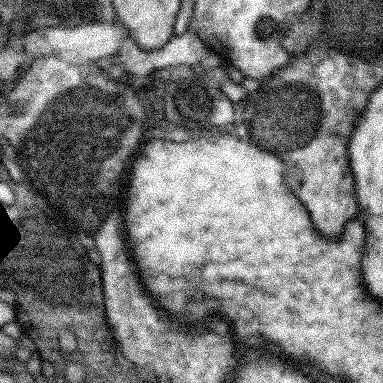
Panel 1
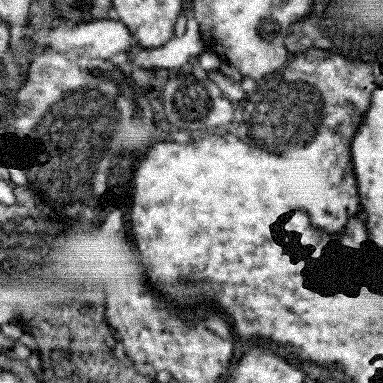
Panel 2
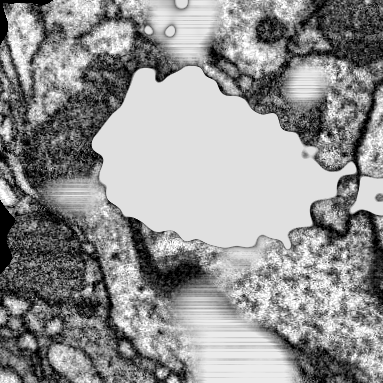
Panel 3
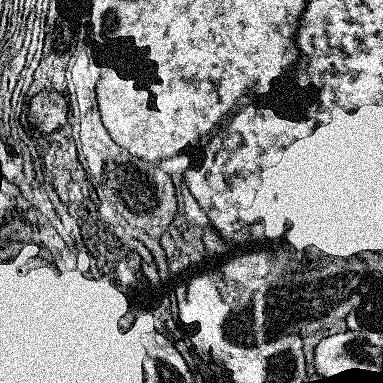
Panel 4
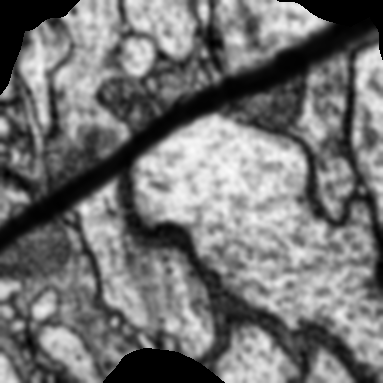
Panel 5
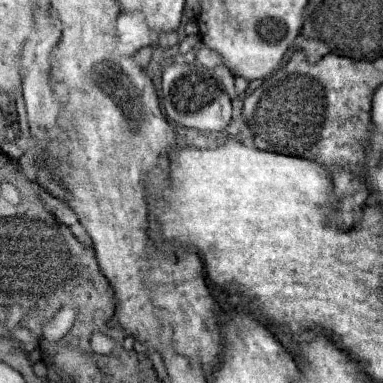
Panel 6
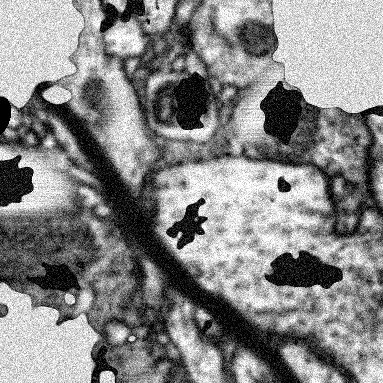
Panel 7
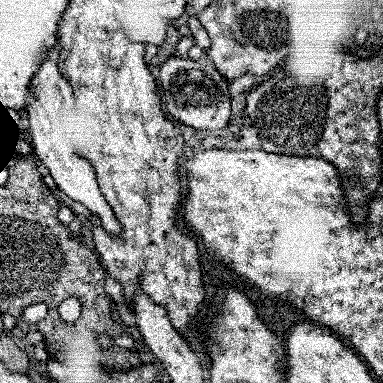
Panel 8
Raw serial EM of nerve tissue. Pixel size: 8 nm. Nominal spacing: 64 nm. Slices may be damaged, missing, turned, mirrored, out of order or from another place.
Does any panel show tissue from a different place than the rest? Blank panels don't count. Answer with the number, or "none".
4

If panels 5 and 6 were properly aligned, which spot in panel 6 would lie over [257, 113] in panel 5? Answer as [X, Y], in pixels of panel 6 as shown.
[274, 141]

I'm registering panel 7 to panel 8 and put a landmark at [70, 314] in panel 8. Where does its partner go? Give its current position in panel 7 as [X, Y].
[86, 302]

